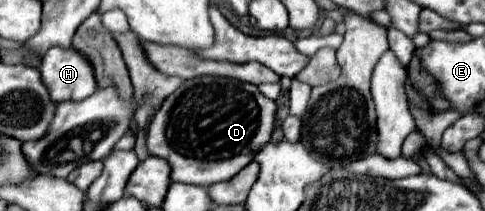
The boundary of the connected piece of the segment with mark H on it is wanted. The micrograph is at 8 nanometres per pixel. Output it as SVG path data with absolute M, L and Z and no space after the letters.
M50 49L46 57L42 57L40 73L56 103L86 99L98 87L90 61L86 61L82 53L74 53L74 49Z

